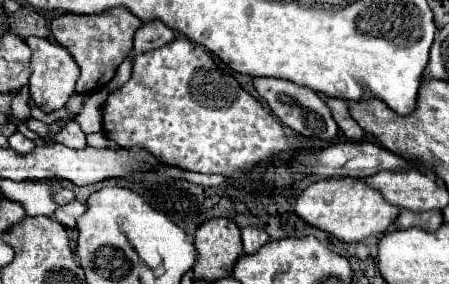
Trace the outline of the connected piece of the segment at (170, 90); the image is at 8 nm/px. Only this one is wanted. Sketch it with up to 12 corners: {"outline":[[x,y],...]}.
{"outline":[[186,37],[134,57],[104,135],[246,173],[278,119]]}

